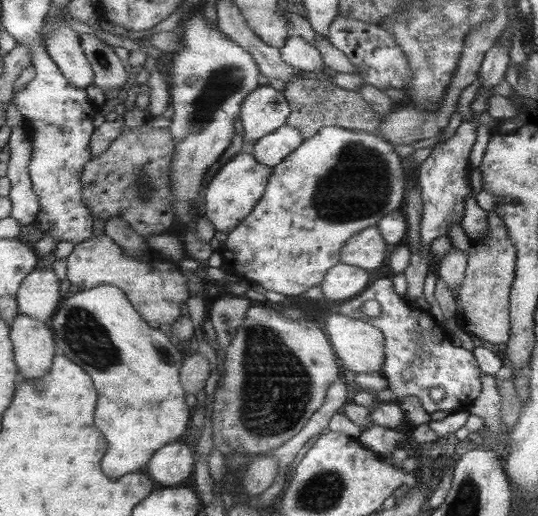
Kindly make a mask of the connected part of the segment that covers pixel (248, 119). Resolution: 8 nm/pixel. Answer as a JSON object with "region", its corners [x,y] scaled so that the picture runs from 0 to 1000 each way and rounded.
{"region":[[[485,165],[454,194],[446,217],[454,250],[454,291],[468,289],[483,267],[533,242],[543,207],[526,176]]]}

